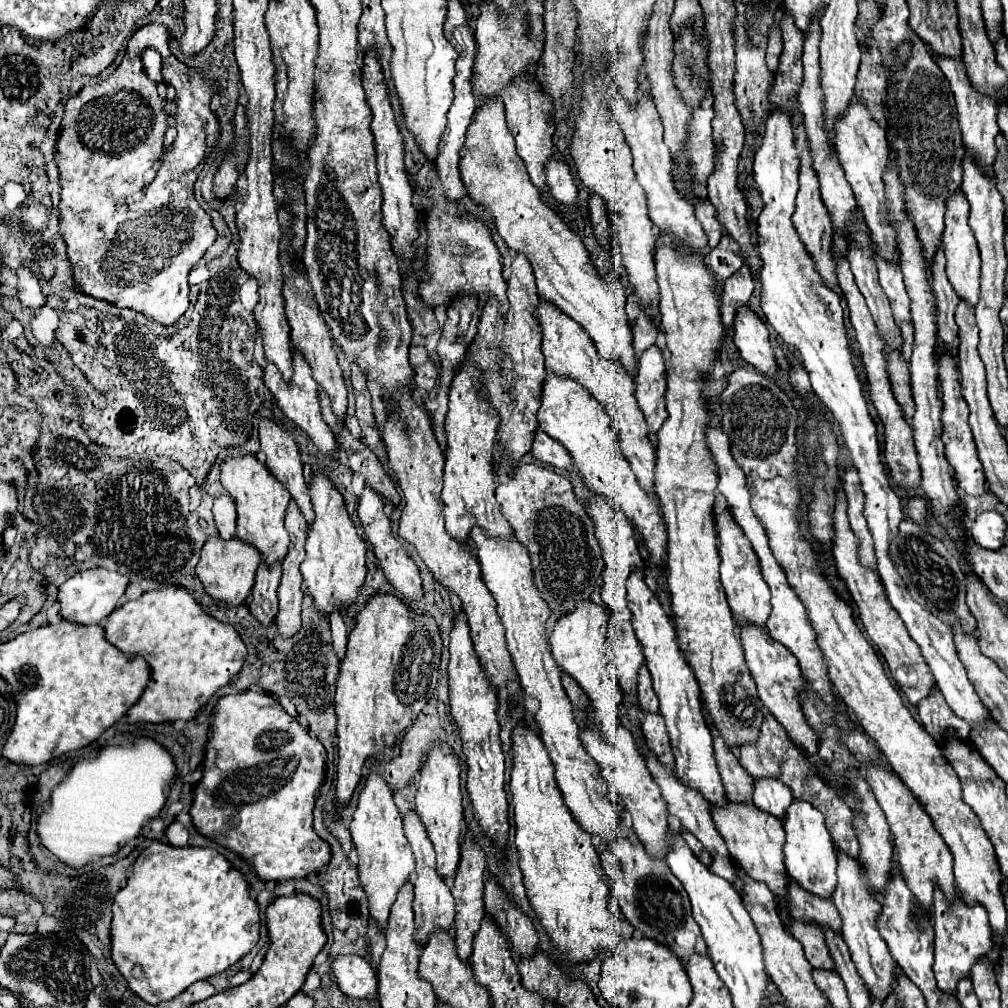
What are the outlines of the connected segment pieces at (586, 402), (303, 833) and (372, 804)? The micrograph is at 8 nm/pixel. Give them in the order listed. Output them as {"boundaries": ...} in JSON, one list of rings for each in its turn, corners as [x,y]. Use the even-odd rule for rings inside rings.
{"boundaries":[[[[549,374],[543,382],[541,408],[537,412],[537,418],[539,428],[569,450],[575,460],[575,470],[579,472],[583,482],[595,494],[603,494],[611,502],[615,502],[615,506],[623,514],[627,514],[627,518],[641,530],[645,546],[651,554],[651,566],[645,566],[645,582],[653,592],[657,592],[659,562],[665,562],[667,550],[667,530],[663,526],[657,502],[645,494],[631,466],[627,466],[627,460],[619,450],[615,430],[611,430],[611,418],[607,418],[607,412],[599,406],[599,402],[595,402],[595,398],[591,398],[591,394],[587,394],[587,390],[583,390],[583,386],[579,386],[579,382],[559,378],[559,374]]],[[[241,692],[223,696],[215,706],[213,736],[207,742],[205,772],[197,782],[191,808],[195,828],[217,844],[241,854],[263,880],[303,878],[319,872],[331,860],[331,846],[313,830],[313,808],[317,792],[325,782],[327,750],[303,728],[299,718],[289,714],[277,698],[267,692]]],[[[377,772],[367,774],[365,786],[359,794],[357,808],[353,812],[351,836],[357,846],[357,854],[359,854],[357,870],[359,870],[361,884],[369,896],[371,916],[377,920],[379,930],[383,930],[399,888],[415,872],[415,856],[411,844],[407,844],[407,836],[403,832],[403,818],[393,800],[393,792]]]]}

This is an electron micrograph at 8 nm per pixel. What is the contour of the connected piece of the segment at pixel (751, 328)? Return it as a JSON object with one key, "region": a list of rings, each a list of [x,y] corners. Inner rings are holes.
{"region":[[[747,306],[739,308],[735,316],[735,336],[733,336],[741,358],[753,364],[763,376],[777,378],[779,364],[769,340],[769,330],[765,322]]]}

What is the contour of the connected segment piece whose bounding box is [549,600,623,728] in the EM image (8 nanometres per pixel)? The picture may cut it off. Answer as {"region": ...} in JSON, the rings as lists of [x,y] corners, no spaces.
{"region":[[[583,600],[575,610],[559,616],[555,622],[555,628],[549,636],[551,652],[557,664],[569,672],[579,686],[587,692],[591,698],[591,706],[595,710],[595,722],[599,728],[603,726],[617,726],[617,714],[623,706],[623,692],[619,690],[615,674],[609,672],[607,666],[607,656],[605,656],[605,634],[607,634],[607,622],[609,622],[609,612],[607,608],[595,604],[593,600]]]}

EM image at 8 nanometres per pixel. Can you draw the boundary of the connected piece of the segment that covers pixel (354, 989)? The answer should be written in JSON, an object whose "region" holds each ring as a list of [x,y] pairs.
{"region":[[[339,956],[333,964],[333,976],[349,998],[373,1000],[377,996],[377,974],[361,956]]]}

